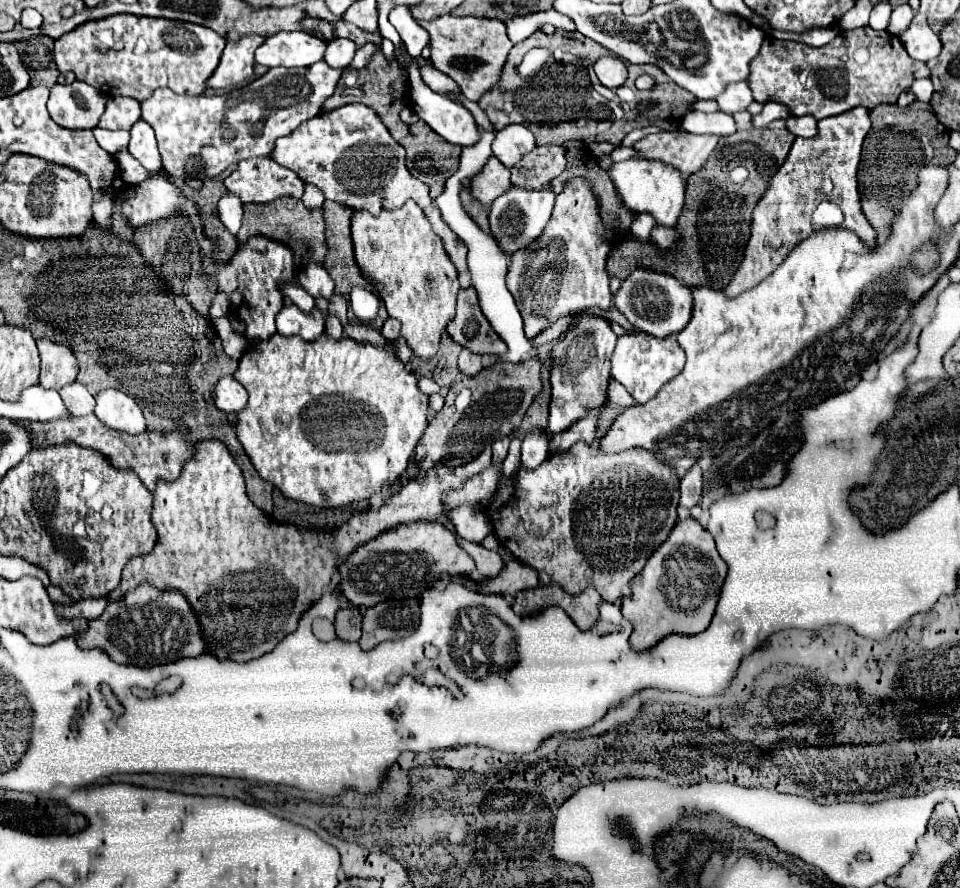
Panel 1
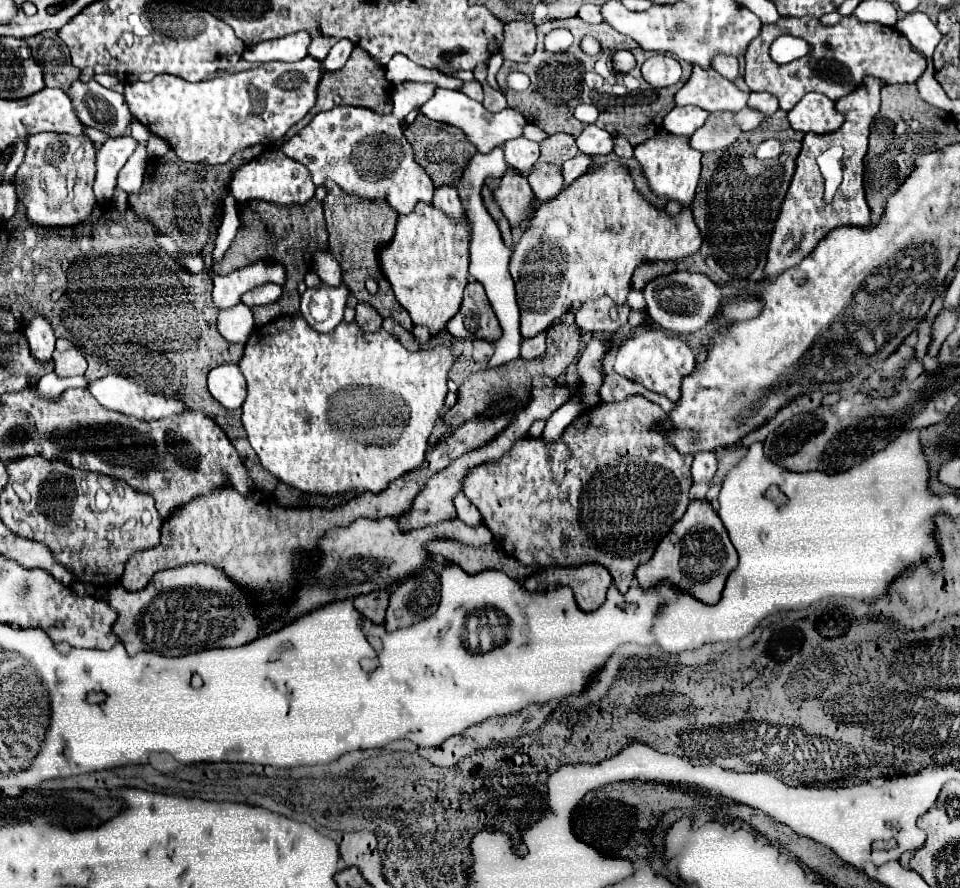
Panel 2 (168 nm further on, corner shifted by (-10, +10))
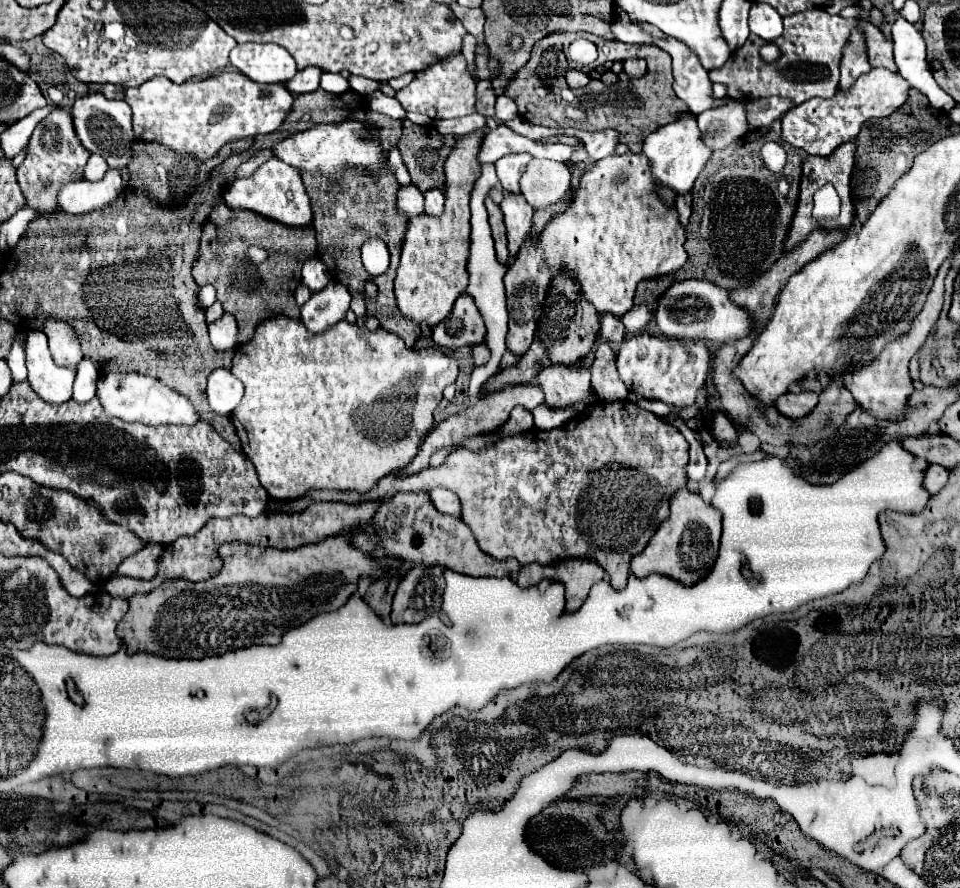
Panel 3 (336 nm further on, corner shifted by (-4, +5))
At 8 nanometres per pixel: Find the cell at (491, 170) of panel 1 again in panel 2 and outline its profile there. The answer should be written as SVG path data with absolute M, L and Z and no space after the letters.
M507 168L505 176L501 178L501 186L493 194L503 208L503 214L511 222L511 228L521 226L531 216L531 188L513 168Z

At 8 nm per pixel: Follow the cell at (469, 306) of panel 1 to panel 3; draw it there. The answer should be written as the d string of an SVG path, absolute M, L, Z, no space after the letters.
M467 293L455 301L451 315L433 327L433 341L447 349L459 349L463 345L477 345L485 341L483 317Z

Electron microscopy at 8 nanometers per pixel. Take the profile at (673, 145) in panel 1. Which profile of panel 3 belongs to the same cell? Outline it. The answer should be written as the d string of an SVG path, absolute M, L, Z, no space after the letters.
M769 97L769 99L757 99L749 101L745 107L747 121L753 129L761 129L771 125L775 119L779 119L785 111L789 111L793 105L789 99L783 97Z

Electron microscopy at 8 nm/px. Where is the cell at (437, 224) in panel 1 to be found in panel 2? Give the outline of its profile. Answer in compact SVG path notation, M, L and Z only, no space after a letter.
M439 186L433 196L433 206L453 218L463 218L463 204L455 186Z

